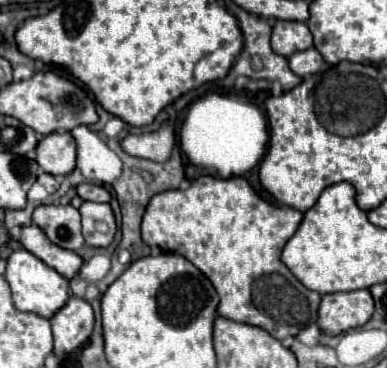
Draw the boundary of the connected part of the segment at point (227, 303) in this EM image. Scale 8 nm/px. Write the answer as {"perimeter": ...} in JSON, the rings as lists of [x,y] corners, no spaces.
{"perimeter":[[[201,176],[191,182],[187,190],[167,190],[151,198],[141,224],[143,242],[163,252],[175,252],[195,264],[215,286],[221,302],[219,316],[251,324],[267,330],[277,340],[297,336],[305,326],[317,320],[321,294],[305,288],[291,270],[281,262],[281,252],[287,240],[295,234],[303,220],[303,212],[287,206],[271,206],[265,202],[245,178],[213,178]]]}

